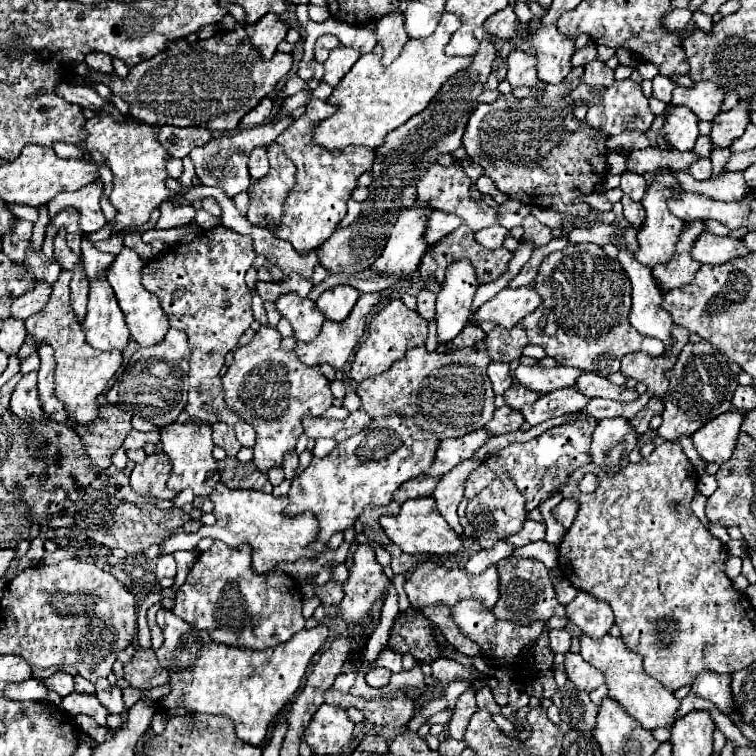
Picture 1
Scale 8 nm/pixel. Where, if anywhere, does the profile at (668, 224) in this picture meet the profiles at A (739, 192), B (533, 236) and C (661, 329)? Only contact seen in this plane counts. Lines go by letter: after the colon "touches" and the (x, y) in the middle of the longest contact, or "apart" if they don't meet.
A: touches (678, 181)
B: apart
C: touches (641, 263)

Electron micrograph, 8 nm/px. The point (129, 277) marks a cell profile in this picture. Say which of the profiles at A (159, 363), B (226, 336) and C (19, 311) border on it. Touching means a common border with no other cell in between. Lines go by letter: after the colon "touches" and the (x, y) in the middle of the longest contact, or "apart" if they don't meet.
A: touches (158, 342)
B: touches (154, 295)
C: apart

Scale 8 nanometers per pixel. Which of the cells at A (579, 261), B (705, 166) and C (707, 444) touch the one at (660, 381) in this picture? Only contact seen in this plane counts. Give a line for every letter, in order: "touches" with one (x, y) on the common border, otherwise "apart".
A: touches (639, 351)
B: apart
C: apart

